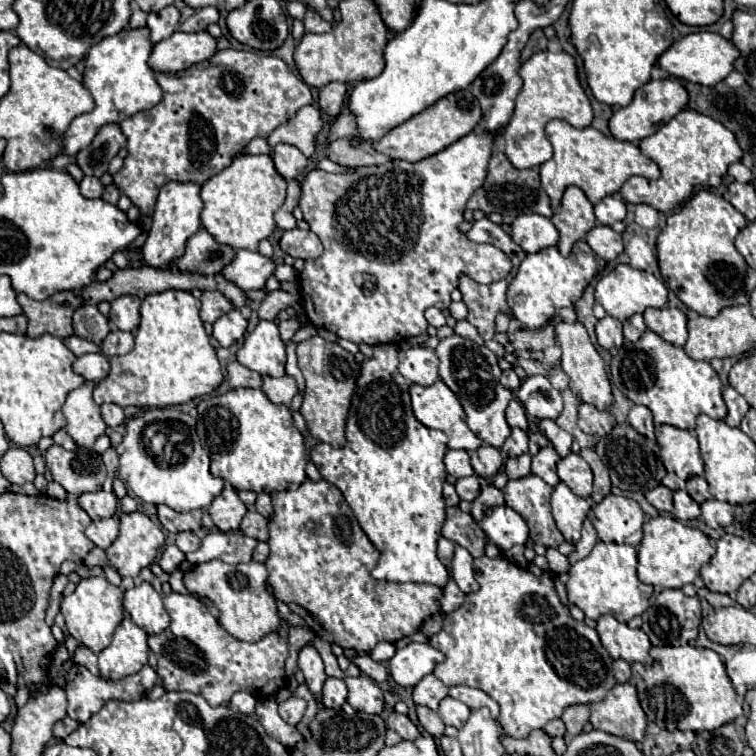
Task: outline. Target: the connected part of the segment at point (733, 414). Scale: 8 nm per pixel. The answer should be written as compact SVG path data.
M731 385L723 389L723 399L725 399L727 409L729 409L725 423L733 425L733 427L739 427L743 415L749 411L749 403Z

